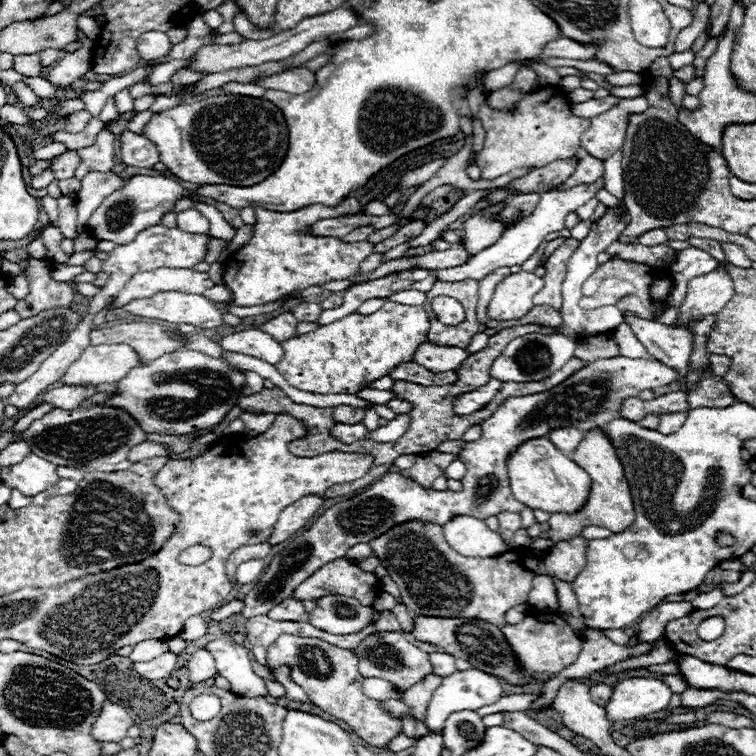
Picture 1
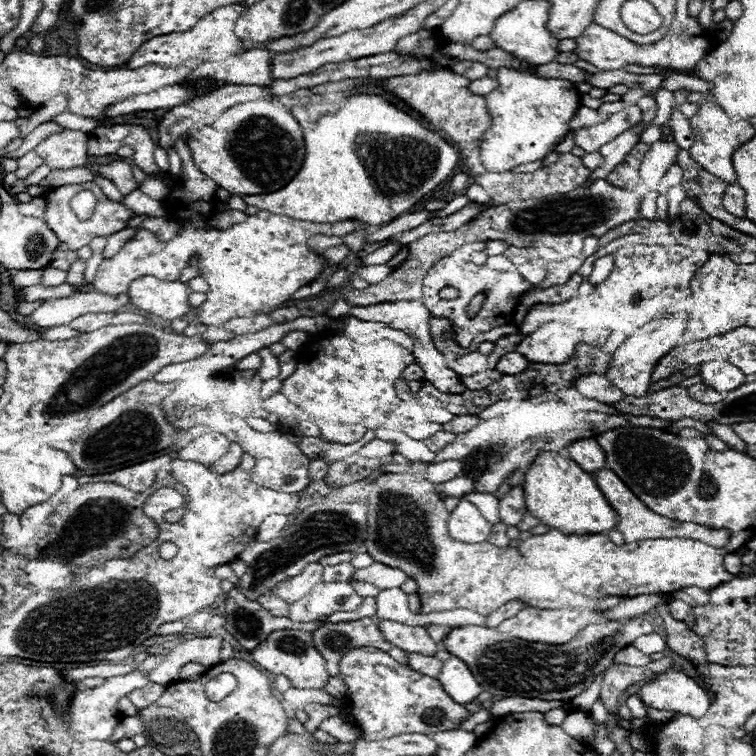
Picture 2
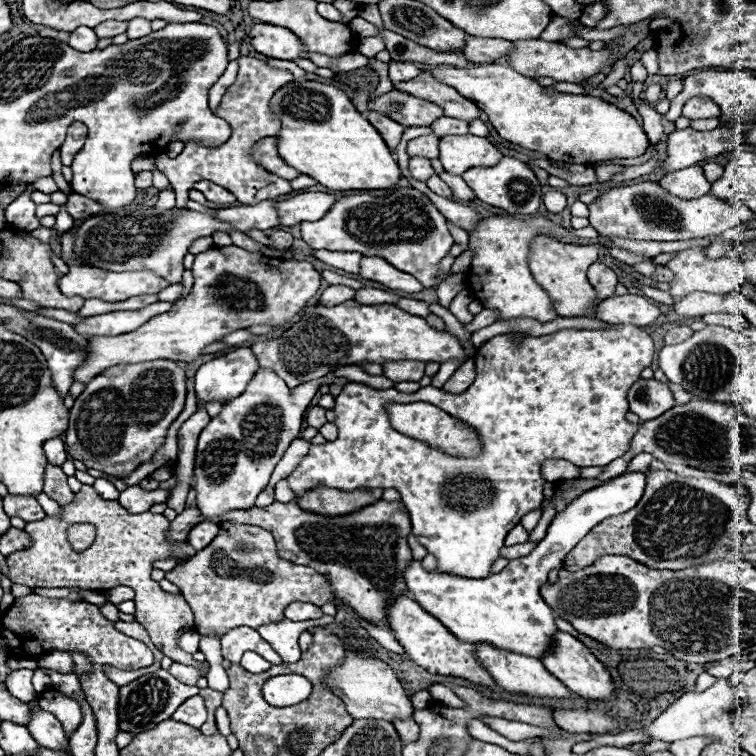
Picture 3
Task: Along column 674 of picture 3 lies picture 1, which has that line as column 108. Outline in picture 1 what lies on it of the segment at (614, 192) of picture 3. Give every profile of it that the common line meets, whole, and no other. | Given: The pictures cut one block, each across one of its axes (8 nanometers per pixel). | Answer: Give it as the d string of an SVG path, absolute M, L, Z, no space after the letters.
M132 176L124 188L112 192L88 220L88 232L98 240L112 240L116 244L128 244L144 228L160 224L160 218L170 212L178 198L194 196L186 192L178 182L164 176Z

